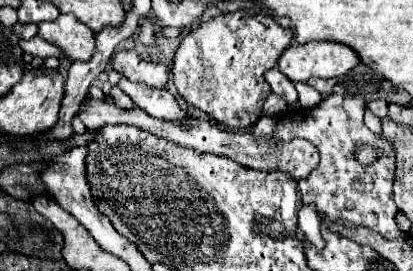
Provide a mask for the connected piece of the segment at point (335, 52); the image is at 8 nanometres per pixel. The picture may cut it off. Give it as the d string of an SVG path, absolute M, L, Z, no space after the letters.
M310 41L306 45L292 43L282 57L278 59L278 69L292 81L308 81L310 77L340 77L354 69L360 63L360 57L352 47L334 41Z

